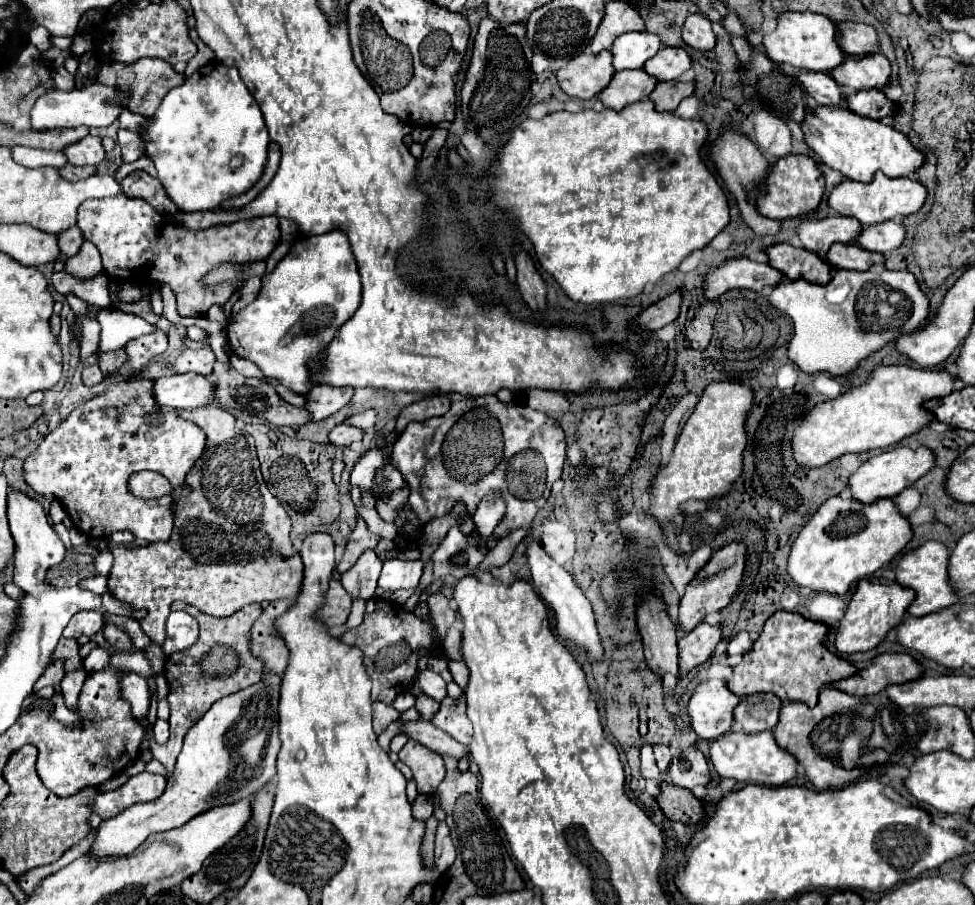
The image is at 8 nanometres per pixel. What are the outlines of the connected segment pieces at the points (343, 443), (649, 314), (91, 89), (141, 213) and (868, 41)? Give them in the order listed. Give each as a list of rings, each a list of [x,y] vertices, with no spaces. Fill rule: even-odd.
[[[341,423],[329,433],[329,441],[335,447],[351,447],[353,443],[357,443],[361,439],[363,439],[363,431],[359,427],[349,425],[349,423]]]
[[[677,289],[677,291],[673,291],[671,295],[667,295],[665,299],[661,299],[661,301],[657,301],[655,305],[647,307],[647,309],[635,319],[635,323],[641,325],[643,329],[657,331],[657,329],[665,327],[667,323],[673,323],[673,321],[679,317],[681,301],[683,301],[683,293],[681,293],[681,289]]]
[[[101,83],[83,87],[83,89],[73,89],[73,91],[49,91],[47,95],[43,95],[35,107],[31,109],[31,125],[35,131],[41,129],[57,129],[57,127],[79,127],[79,125],[87,125],[87,127],[107,127],[111,125],[121,109],[125,109],[125,101],[131,97],[129,91],[121,91],[117,87],[107,87]]]
[[[123,193],[117,197],[83,201],[77,225],[83,231],[83,237],[99,249],[109,277],[139,275],[141,279],[167,283],[177,295],[177,309],[183,317],[205,315],[211,305],[223,305],[235,289],[229,283],[201,287],[201,277],[205,273],[223,261],[247,263],[267,259],[279,241],[279,221],[273,215],[217,225],[207,231],[187,231],[173,225],[171,219],[165,221],[163,215],[143,199],[131,199]]]
[[[837,23],[843,51],[849,55],[879,53],[879,37],[875,27],[865,23]]]

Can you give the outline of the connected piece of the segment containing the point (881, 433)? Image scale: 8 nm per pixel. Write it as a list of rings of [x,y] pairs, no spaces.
[[[909,365],[877,367],[867,383],[851,387],[833,401],[815,405],[813,411],[805,415],[805,421],[793,435],[795,459],[803,467],[819,467],[845,453],[885,449],[915,435],[935,421],[935,415],[927,411],[923,403],[927,399],[951,395],[955,383],[959,383],[959,379],[941,369],[915,369]]]

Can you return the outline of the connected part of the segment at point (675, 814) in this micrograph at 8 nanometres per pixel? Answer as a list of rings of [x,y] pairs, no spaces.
[[[663,781],[657,801],[669,821],[697,825],[705,819],[703,803],[689,789],[681,789]]]

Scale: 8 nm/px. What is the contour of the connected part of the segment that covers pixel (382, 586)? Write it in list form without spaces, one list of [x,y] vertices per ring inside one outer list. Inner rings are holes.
[[[389,559],[383,565],[381,577],[377,581],[377,595],[381,597],[385,591],[409,589],[417,587],[423,573],[423,561],[405,561],[405,559]]]

